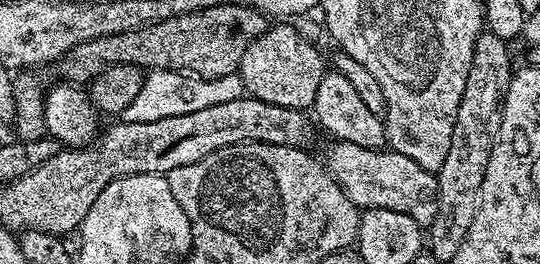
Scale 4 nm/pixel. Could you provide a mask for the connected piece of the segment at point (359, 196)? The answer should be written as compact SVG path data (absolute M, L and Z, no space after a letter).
M333 141L324 165L342 190L359 209L395 211L409 215L418 226L428 228L436 216L438 180L433 171L421 168L414 160L393 150L370 150L348 141Z

